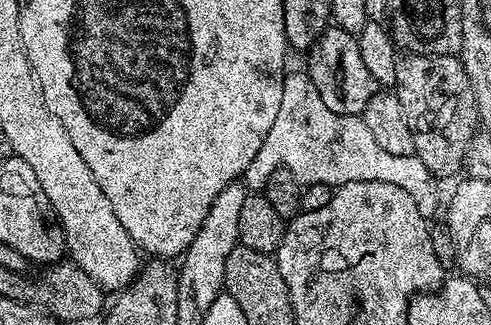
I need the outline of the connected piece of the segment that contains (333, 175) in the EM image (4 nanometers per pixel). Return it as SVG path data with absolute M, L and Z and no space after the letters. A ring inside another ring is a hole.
M304 71L289 72L285 76L282 103L278 107L274 127L270 127L262 147L258 147L258 155L254 155L254 163L250 163L250 167L244 172L243 184L252 191L263 190L270 171L275 169L288 169L300 182L309 185L322 183L339 187L355 181L394 183L394 187L402 187L402 191L406 191L406 195L410 195L414 199L414 203L418 203L418 211L422 211L424 217L435 218L437 182L430 170L422 163L422 159L418 159L414 155L411 157L389 155L386 151L382 151L382 147L378 147L374 135L370 135L370 127L366 127L366 123L359 116L338 115L334 111L330 111L330 107L326 107L326 103L322 103L322 95L318 95L318 87L314 87L314 83Z

